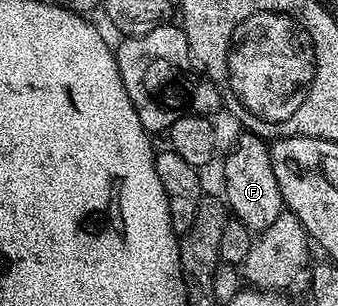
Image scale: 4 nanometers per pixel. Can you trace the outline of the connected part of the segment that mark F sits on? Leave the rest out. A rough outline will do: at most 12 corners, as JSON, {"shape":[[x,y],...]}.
{"shape":[[247,131],[222,166],[222,197],[247,229],[285,212],[269,142]]}

